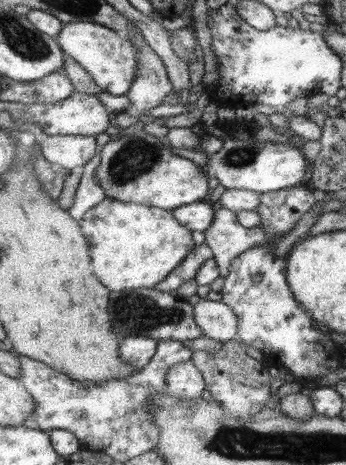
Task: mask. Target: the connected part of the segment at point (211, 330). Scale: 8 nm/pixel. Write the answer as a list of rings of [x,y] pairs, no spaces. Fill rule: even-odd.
[[[201,298],[194,306],[194,319],[202,334],[217,342],[229,342],[238,336],[238,316],[224,302]]]

